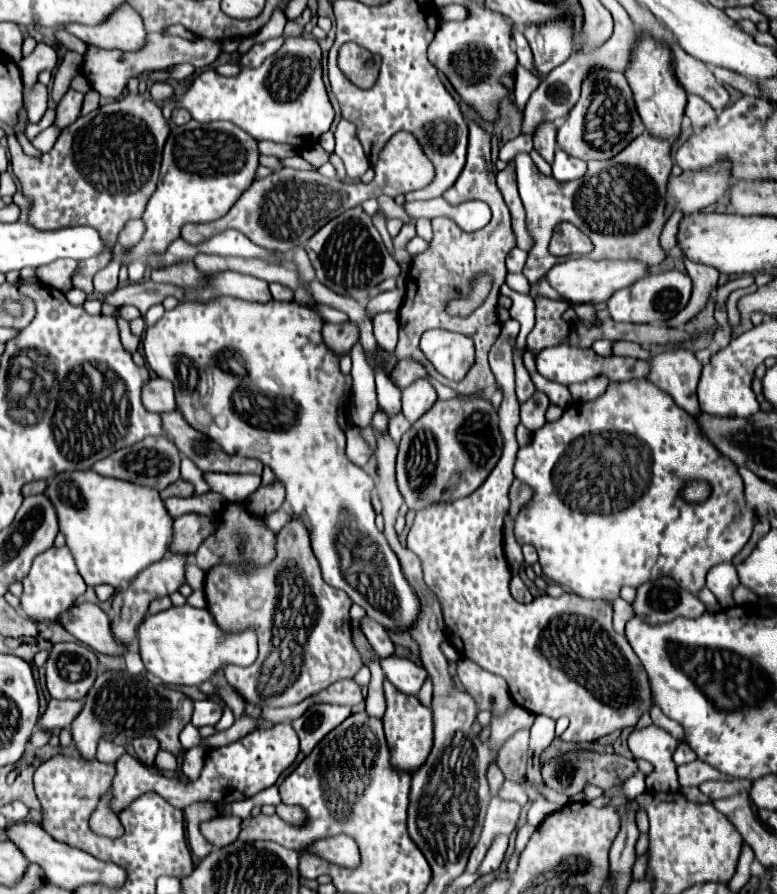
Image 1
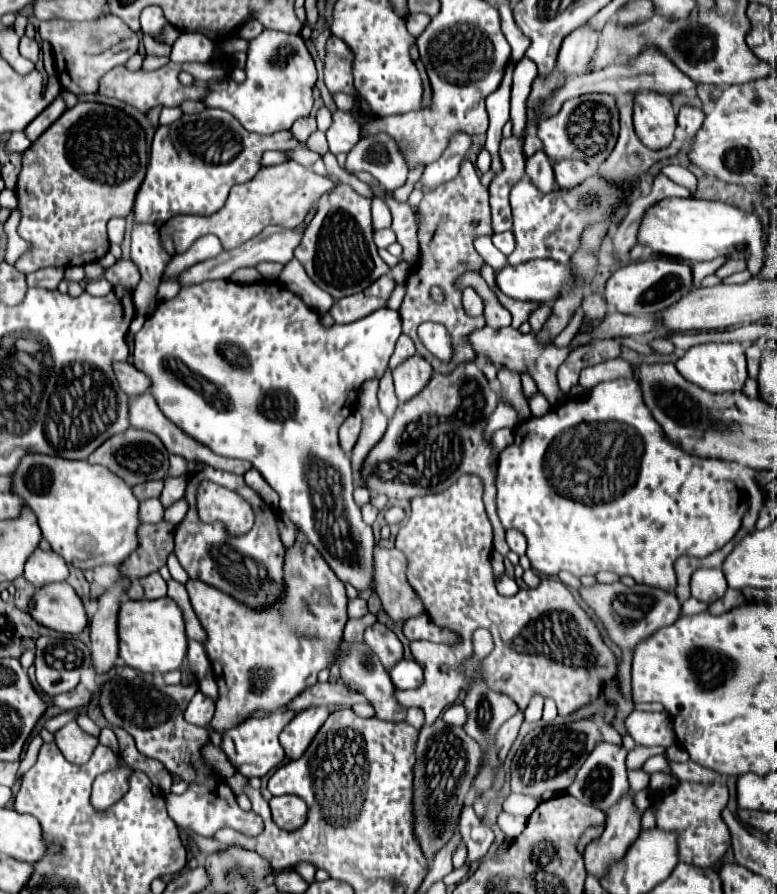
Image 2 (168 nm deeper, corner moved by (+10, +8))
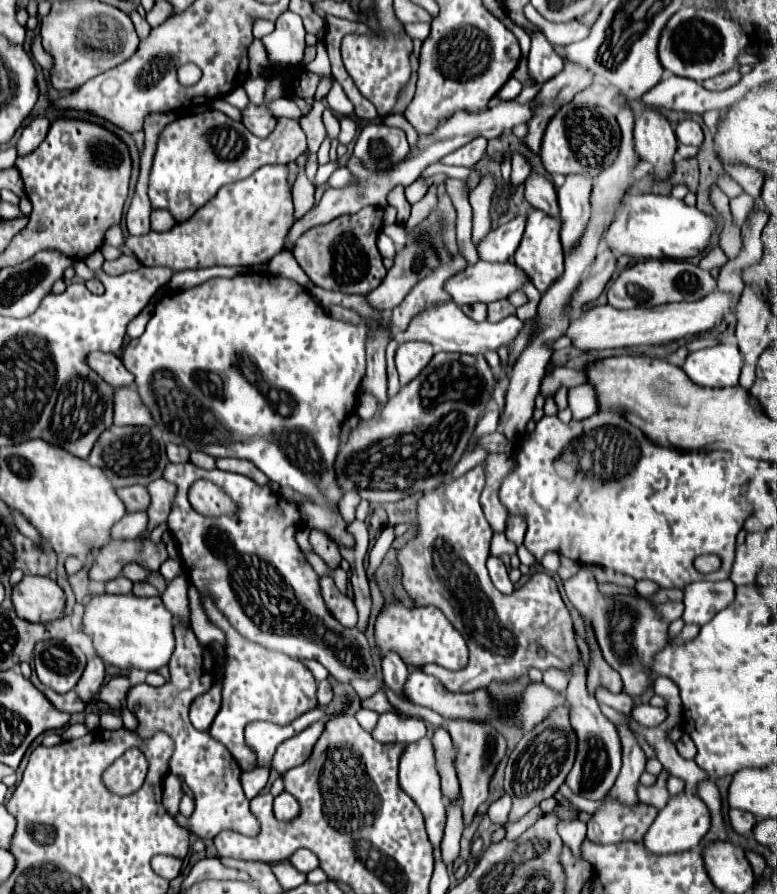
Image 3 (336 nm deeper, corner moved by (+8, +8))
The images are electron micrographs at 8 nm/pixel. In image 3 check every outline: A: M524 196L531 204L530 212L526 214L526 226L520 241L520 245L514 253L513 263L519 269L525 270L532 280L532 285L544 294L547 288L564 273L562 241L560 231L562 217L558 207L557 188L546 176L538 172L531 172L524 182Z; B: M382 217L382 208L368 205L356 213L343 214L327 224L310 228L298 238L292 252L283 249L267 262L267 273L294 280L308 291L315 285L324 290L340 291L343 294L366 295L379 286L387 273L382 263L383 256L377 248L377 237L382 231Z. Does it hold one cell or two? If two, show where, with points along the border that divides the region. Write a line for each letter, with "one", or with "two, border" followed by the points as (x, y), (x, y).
A: two, border (532, 207), (539, 208), (553, 216), (558, 215)
B: two, border (292, 252), (293, 258), (299, 267), (315, 284)

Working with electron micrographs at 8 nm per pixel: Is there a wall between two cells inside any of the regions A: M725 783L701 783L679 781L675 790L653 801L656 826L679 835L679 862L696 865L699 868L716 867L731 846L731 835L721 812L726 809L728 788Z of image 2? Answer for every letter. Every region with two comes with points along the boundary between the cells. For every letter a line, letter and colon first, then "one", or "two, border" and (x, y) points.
A: one

